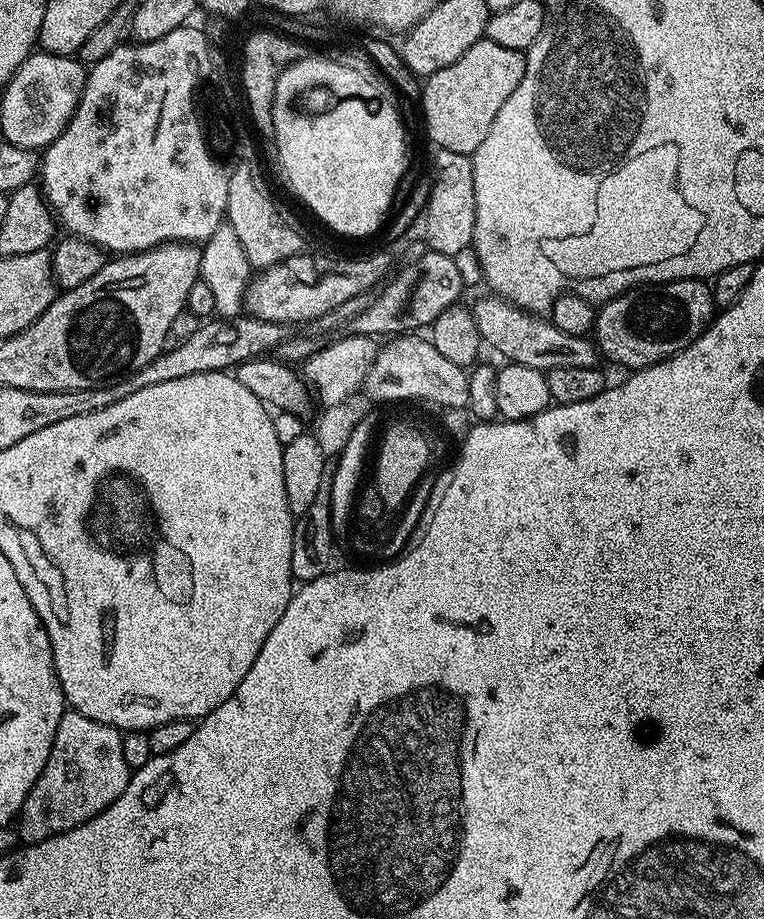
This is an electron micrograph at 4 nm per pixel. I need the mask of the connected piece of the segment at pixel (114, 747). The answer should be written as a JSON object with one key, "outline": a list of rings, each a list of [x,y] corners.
{"outline":[[[65,710],[54,734],[50,758],[46,758],[46,766],[42,774],[38,774],[38,782],[34,782],[30,794],[26,794],[26,802],[20,807],[19,839],[24,844],[37,844],[66,830],[74,830],[74,826],[82,826],[82,822],[102,814],[102,810],[106,810],[122,795],[128,785],[129,775],[130,769],[126,766],[126,758],[122,758],[121,729],[94,722],[82,714]]]}

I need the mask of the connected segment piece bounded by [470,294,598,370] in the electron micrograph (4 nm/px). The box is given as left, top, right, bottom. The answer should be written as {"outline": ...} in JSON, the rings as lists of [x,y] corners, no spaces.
{"outline":[[[488,294],[485,300],[480,300],[476,305],[471,305],[472,317],[476,319],[476,325],[480,331],[481,341],[488,344],[500,356],[505,356],[505,361],[522,366],[530,366],[547,370],[566,366],[586,366],[595,368],[598,364],[598,349],[588,336],[575,336],[558,330],[558,326],[552,324],[551,319],[541,318],[509,300],[495,294]]]}

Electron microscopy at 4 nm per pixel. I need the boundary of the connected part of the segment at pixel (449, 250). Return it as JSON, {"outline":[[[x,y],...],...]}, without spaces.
{"outline":[[[437,149],[435,154],[436,172],[422,224],[425,224],[427,247],[431,251],[457,257],[461,255],[460,252],[466,252],[471,247],[476,221],[472,160],[469,155],[444,149]]]}

